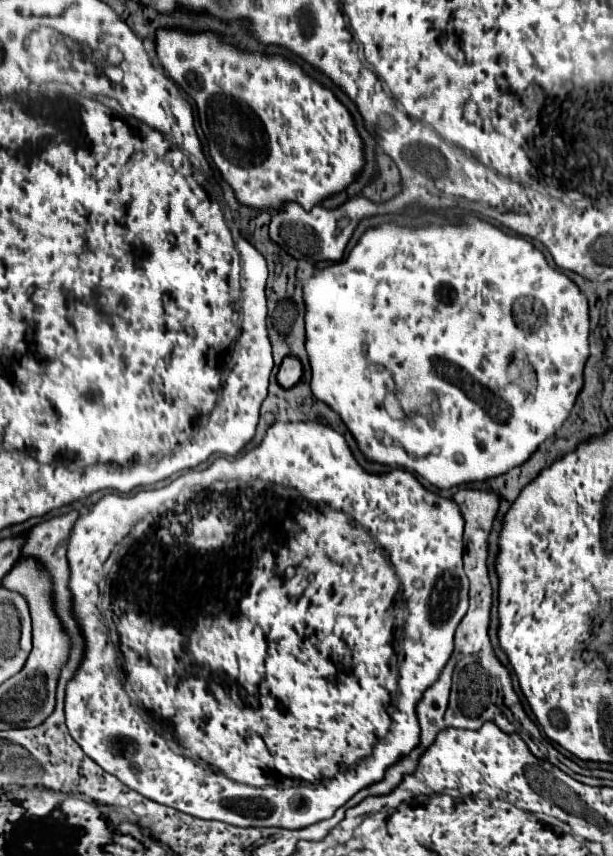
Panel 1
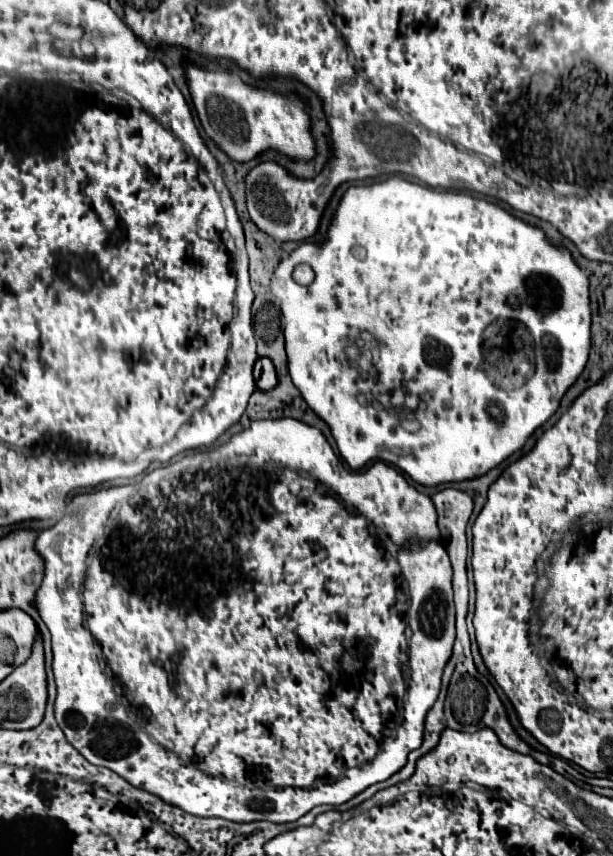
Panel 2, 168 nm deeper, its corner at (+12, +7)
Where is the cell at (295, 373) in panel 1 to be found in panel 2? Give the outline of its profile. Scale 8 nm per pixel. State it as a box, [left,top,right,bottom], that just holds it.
[253,357,277,391]

